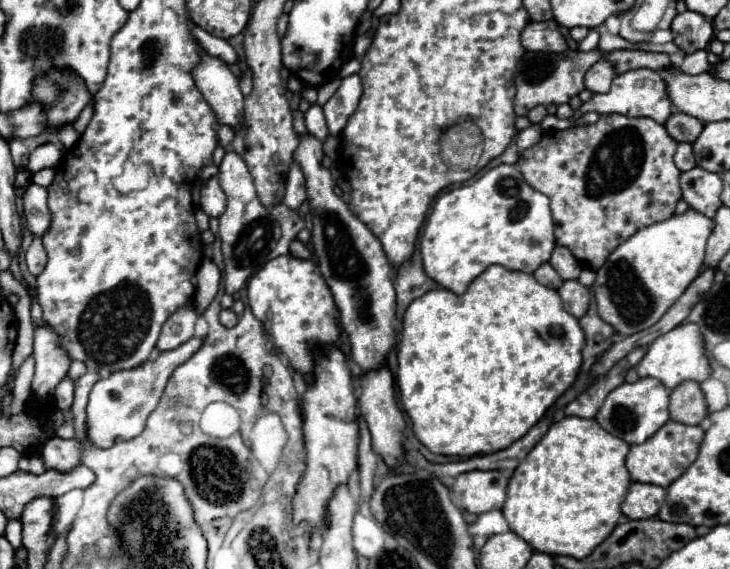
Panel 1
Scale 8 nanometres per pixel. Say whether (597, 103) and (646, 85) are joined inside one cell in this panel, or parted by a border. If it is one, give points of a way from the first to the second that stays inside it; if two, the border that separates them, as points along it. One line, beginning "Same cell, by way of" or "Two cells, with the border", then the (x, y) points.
Same cell, by way of (647, 88)

